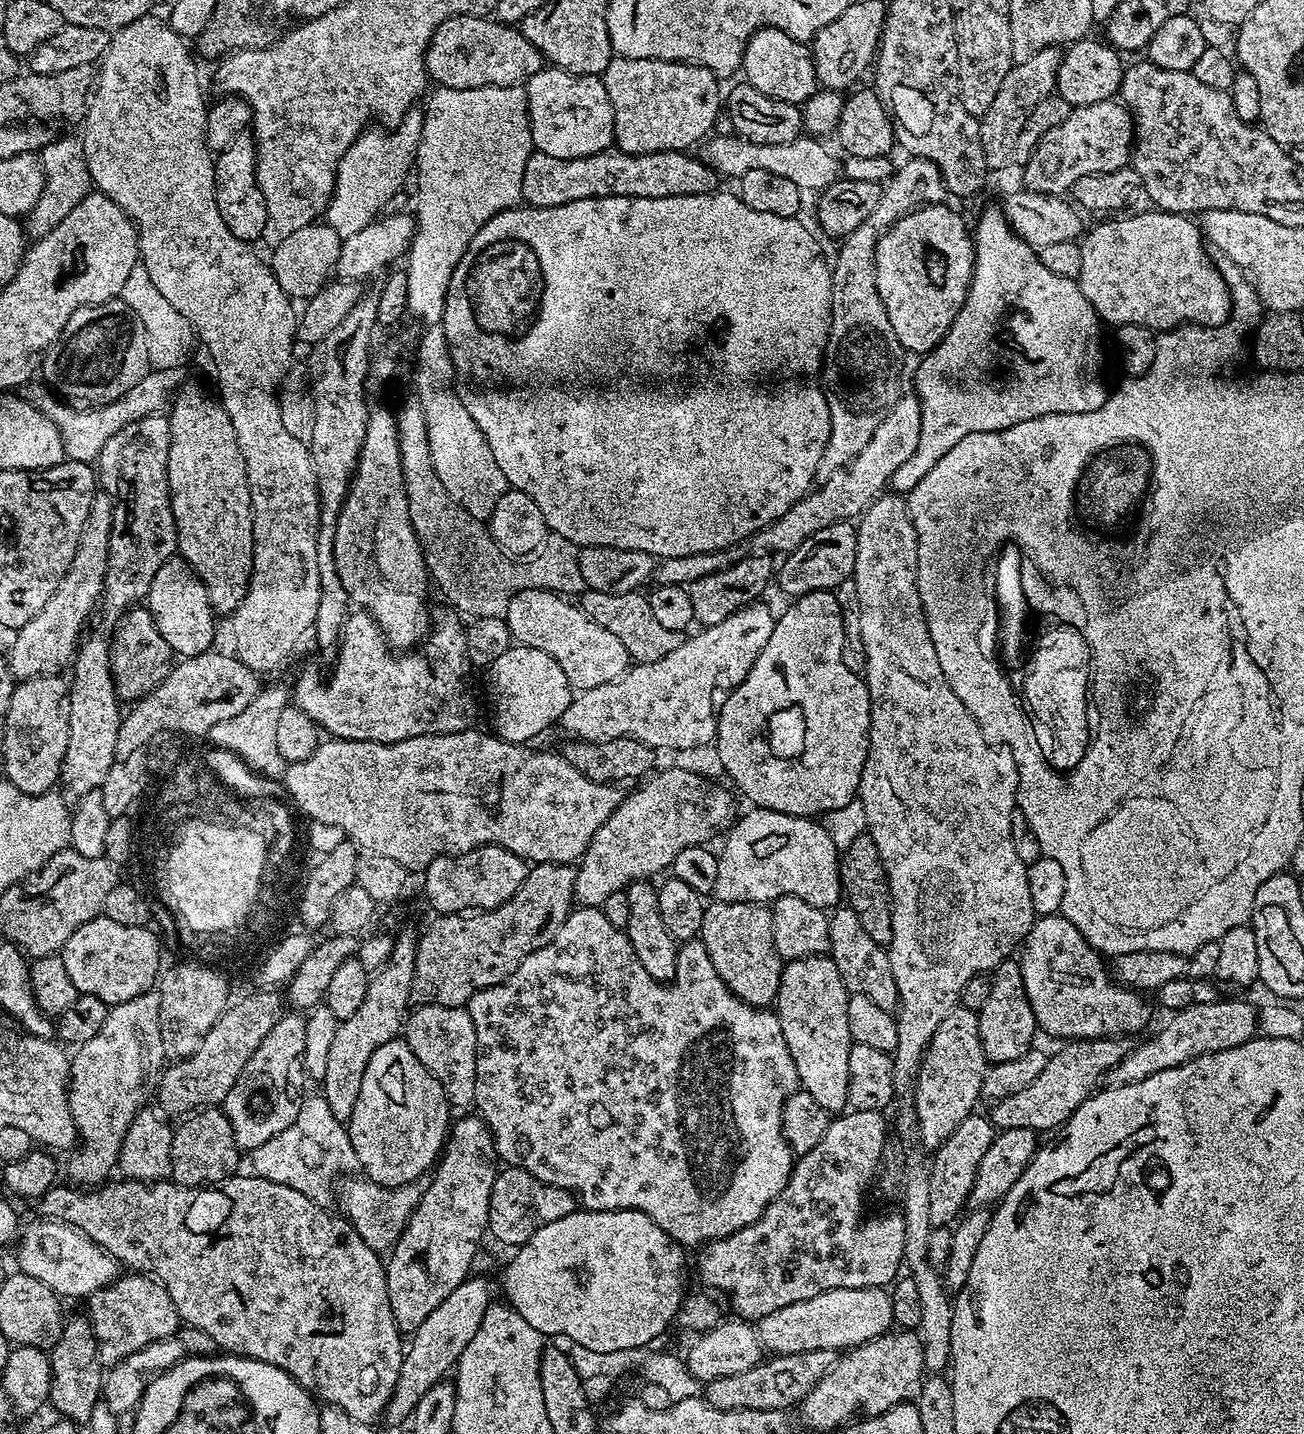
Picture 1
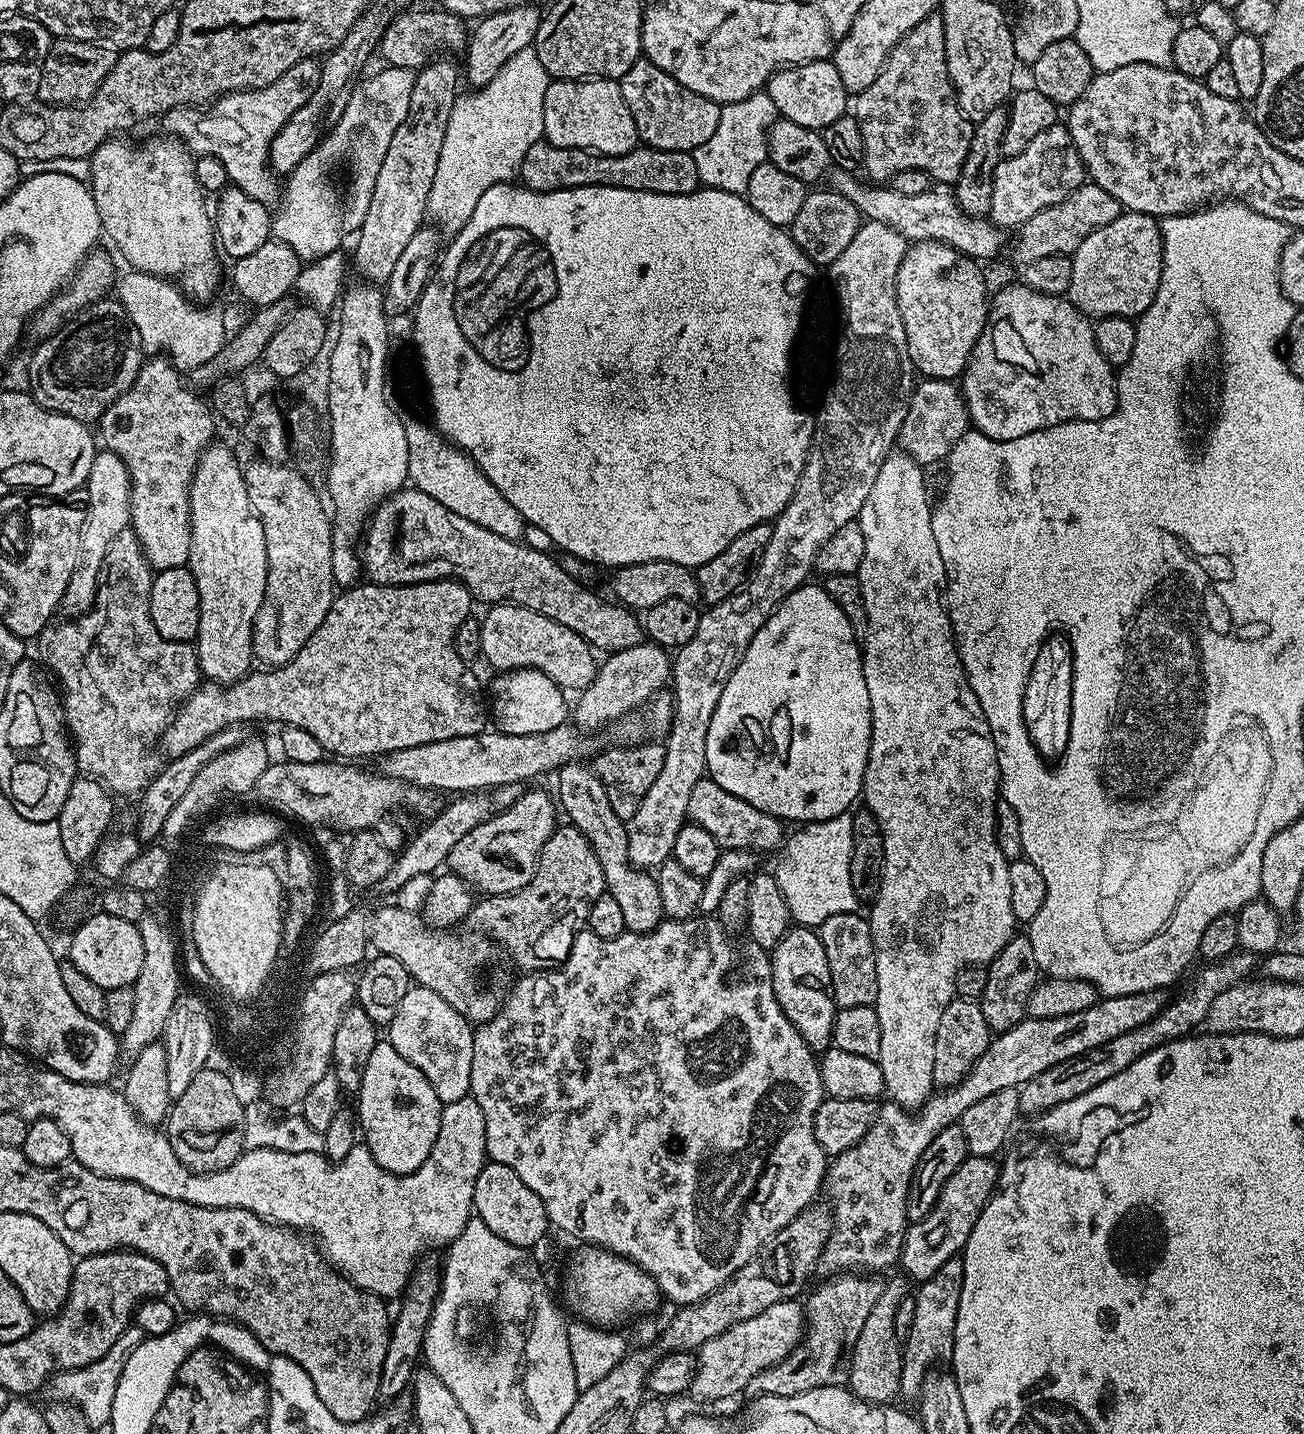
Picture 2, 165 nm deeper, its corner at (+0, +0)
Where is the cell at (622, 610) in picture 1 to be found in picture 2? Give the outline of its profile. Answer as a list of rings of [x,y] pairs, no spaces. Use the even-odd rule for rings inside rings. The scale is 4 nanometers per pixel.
[[[411,486],[401,488],[375,508],[362,533],[362,547],[358,555],[363,575],[373,584],[421,584],[445,578],[458,580],[484,606],[509,603],[534,610],[566,626],[566,630],[574,630],[574,634],[591,644],[593,649],[600,651],[601,648],[604,654],[621,652],[646,640],[641,617],[633,609],[595,596],[588,586],[565,570],[559,559],[551,560],[549,553],[529,548],[520,540],[502,538],[502,534],[494,534],[494,530],[486,530],[486,526],[478,526],[478,522],[470,522],[470,518],[454,514],[454,510],[446,510],[442,502],[434,502],[430,494]]]

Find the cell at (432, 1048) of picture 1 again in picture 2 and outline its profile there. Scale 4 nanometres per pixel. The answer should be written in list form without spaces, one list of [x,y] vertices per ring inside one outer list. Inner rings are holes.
[[[412,986],[397,1004],[397,1012],[386,1028],[388,1043],[406,1058],[434,1086],[441,1105],[458,1102],[472,1091],[470,1074],[474,1062],[474,1028],[446,998],[434,994],[434,990]]]

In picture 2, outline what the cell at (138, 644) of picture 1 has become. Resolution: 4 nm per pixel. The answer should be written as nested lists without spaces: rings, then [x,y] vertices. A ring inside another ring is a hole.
[[[131,527],[122,530],[106,550],[92,607],[79,618],[65,619],[61,628],[49,627],[42,636],[43,663],[49,673],[60,675],[64,718],[69,733],[74,737],[77,769],[84,771],[85,768],[89,777],[99,780],[117,797],[135,797],[143,793],[160,773],[162,760],[158,755],[158,745],[177,708],[196,691],[202,680],[195,647],[183,640],[162,638],[162,634],[158,634],[158,626],[154,626],[154,618],[150,618],[153,575],[154,569],[144,556],[135,532]]]

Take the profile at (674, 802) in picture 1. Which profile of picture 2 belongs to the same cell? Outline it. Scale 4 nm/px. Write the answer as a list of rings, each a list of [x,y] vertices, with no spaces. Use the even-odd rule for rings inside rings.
[[[705,778],[694,786],[694,794],[690,794],[688,820],[702,826],[702,830],[710,830],[714,842],[718,842],[721,849],[741,848],[743,852],[761,854],[772,852],[781,847],[786,840],[785,825],[777,818],[766,814],[766,810],[758,810],[758,806],[750,806],[750,802],[742,802],[730,790],[722,790],[712,779]]]

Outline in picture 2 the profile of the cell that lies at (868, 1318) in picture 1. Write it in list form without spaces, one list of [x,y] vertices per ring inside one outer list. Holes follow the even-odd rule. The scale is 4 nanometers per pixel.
[[[799,1299],[783,1300],[746,1322],[730,1326],[718,1338],[710,1338],[698,1349],[698,1359],[694,1364],[691,1395],[700,1400],[728,1400],[740,1396],[746,1382],[762,1370],[780,1364],[800,1345],[806,1331],[806,1312]]]

